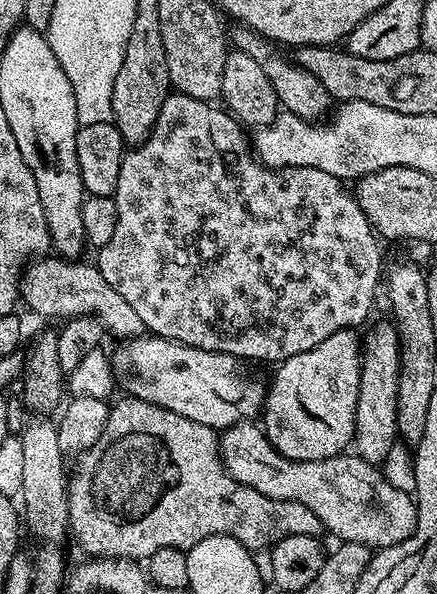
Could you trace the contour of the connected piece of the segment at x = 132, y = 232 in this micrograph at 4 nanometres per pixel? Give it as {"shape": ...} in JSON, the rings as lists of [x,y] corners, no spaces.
{"shape":[[[171,93],[163,101],[163,109],[159,109],[159,117],[149,131],[149,136],[142,143],[126,150],[119,169],[119,185],[113,200],[117,203],[119,221],[115,221],[115,233],[111,241],[96,252],[95,265],[99,273],[103,273],[103,281],[139,313],[139,321],[143,321],[146,332],[170,339],[173,343],[191,345],[208,351],[218,351],[224,355],[234,355],[239,361],[258,359],[261,363],[280,364],[282,359],[295,357],[295,353],[303,353],[331,337],[331,333],[339,333],[360,328],[360,323],[369,315],[373,307],[373,298],[377,295],[377,282],[382,282],[381,247],[379,236],[357,204],[342,180],[331,177],[331,173],[323,173],[323,169],[310,167],[282,167],[274,169],[265,166],[257,158],[250,140],[245,139],[246,132],[228,110],[212,102]]]}

